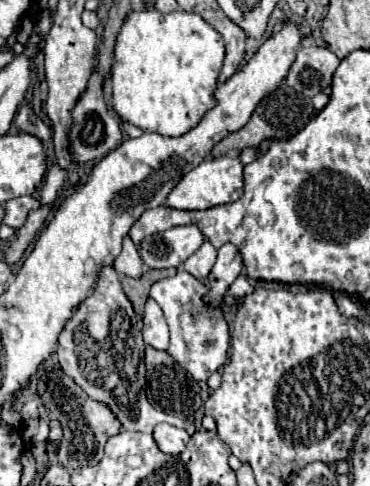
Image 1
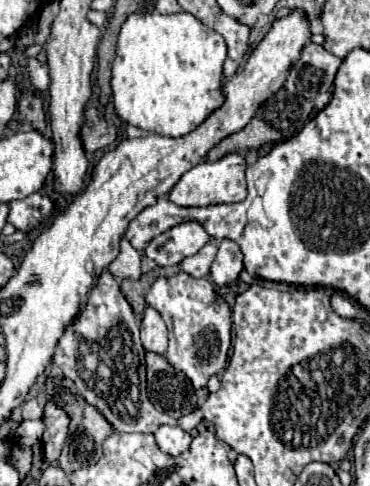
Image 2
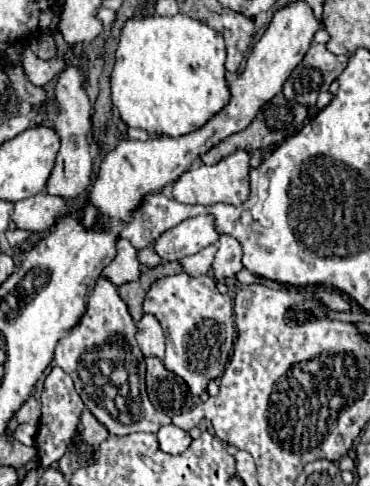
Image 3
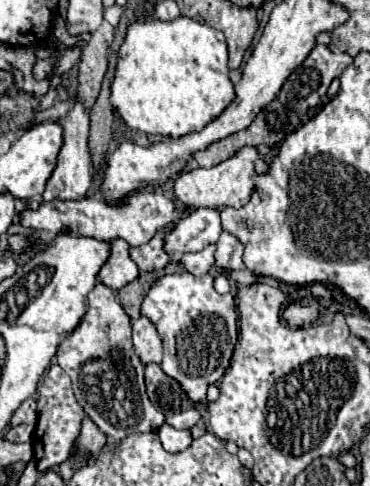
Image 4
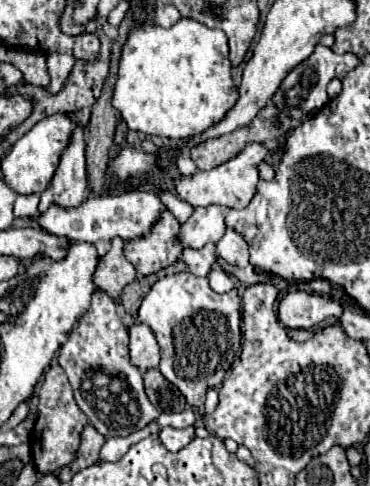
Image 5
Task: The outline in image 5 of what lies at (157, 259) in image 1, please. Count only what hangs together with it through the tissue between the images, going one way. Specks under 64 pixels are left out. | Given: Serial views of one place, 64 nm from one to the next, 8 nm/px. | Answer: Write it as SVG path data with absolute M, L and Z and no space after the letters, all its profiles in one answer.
M220 206L196 208L194 214L180 226L178 240L182 248L202 248L208 242L218 242L224 234L224 212Z

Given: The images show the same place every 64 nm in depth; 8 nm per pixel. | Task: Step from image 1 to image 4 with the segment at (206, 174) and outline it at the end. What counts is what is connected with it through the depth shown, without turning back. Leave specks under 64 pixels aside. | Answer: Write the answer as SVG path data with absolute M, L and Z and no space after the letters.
M244 146L228 160L212 166L212 168L196 168L192 172L182 172L180 178L174 182L174 194L176 198L194 208L220 208L220 206L232 206L242 208L254 190L254 160L258 156L258 150L252 146Z

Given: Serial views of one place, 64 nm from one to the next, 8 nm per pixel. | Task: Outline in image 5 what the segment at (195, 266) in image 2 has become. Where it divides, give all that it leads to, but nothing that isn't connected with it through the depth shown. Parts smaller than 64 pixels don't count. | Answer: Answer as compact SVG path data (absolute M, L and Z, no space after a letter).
M208 244L200 250L184 250L182 260L188 266L188 272L194 276L208 276L212 264L216 262L216 244Z

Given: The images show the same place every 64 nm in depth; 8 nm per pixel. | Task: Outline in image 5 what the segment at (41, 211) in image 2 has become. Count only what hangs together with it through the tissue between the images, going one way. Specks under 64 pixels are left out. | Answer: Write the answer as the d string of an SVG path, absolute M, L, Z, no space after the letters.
M128 190L120 194L104 194L104 196L88 196L80 206L76 208L60 208L58 204L52 204L46 212L40 212L32 220L50 234L66 236L76 242L98 242L98 240L112 240L120 236L122 240L136 240L144 238L152 224L160 218L160 214L166 212L164 202L156 192L144 192L144 190Z

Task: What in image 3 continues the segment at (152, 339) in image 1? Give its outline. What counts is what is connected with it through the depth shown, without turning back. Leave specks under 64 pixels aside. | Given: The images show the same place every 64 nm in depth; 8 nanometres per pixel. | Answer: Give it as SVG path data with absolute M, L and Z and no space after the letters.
M144 314L142 320L138 322L138 334L136 334L138 346L144 356L164 356L166 348L166 336L164 330L160 328L160 322L152 314Z

